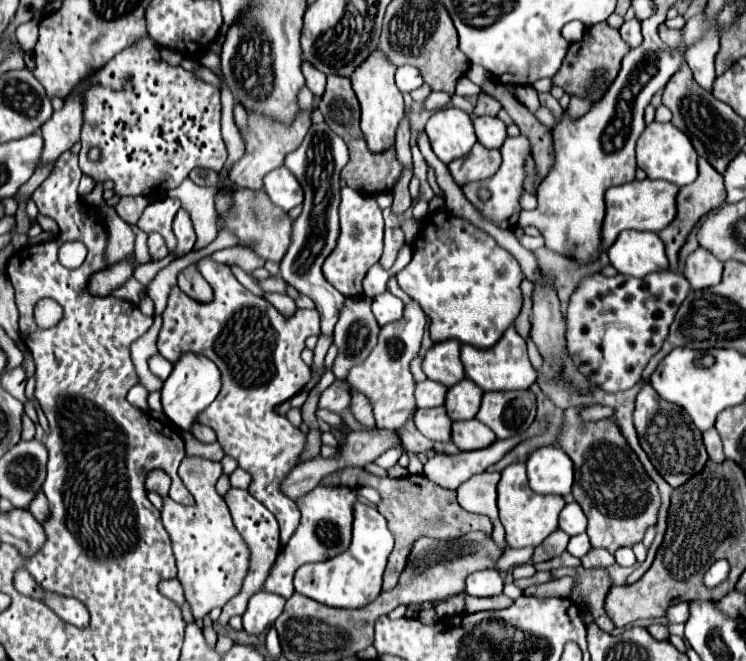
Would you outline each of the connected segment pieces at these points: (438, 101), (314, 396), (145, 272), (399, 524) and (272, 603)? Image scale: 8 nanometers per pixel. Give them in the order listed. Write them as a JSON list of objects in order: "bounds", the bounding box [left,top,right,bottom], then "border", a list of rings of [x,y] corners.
[{"bounds":[423,93,451,111],"border":[[[431,93],[431,95],[427,97],[427,101],[423,103],[423,107],[425,107],[427,111],[437,111],[437,109],[445,107],[445,105],[449,103],[449,99],[451,99],[451,95],[447,95],[447,93]]]},{"bounds":[301,387,319,427],"border":[[[315,387],[311,389],[311,395],[309,395],[309,399],[307,399],[307,403],[301,407],[301,411],[303,411],[303,423],[305,425],[313,425],[313,427],[319,427],[319,423],[317,423],[317,417],[315,417],[315,411],[317,411],[317,401],[319,401],[319,393],[315,393]]]},{"bounds":[133,254,175,286],"border":[[[169,254],[162,260],[150,262],[147,264],[140,264],[136,266],[133,276],[143,285],[148,286],[148,284],[154,279],[156,274],[160,269],[166,267],[173,261],[175,257]]]},{"bounds":[321,467,493,591],"border":[[[345,467],[341,473],[335,471],[327,477],[321,479],[323,485],[347,485],[347,487],[361,487],[361,485],[369,485],[373,489],[377,489],[381,493],[381,503],[377,505],[379,513],[387,519],[389,531],[395,537],[395,547],[393,553],[389,555],[389,563],[385,569],[385,577],[383,577],[383,589],[389,591],[395,587],[397,583],[397,575],[403,571],[405,563],[407,563],[407,555],[411,551],[411,543],[415,539],[419,539],[421,535],[425,537],[435,537],[435,539],[457,539],[469,531],[485,531],[491,533],[493,525],[485,515],[475,515],[465,511],[459,503],[457,503],[457,493],[443,489],[435,483],[431,483],[427,477],[423,475],[409,475],[403,479],[391,479],[391,477],[375,477],[371,473],[367,473],[361,467]]]},{"bounds":[243,591,285,635],"border":[[[259,591],[249,599],[249,607],[243,615],[243,627],[249,635],[263,633],[283,613],[285,597],[269,591]]]}]

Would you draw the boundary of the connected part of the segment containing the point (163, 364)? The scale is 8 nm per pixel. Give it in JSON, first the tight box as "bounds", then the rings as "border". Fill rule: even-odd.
{"bounds":[149,353,173,381],"border":[[[157,353],[157,355],[153,355],[153,357],[149,359],[149,371],[151,371],[153,375],[157,375],[161,381],[165,381],[165,379],[169,377],[171,369],[173,369],[173,365],[171,365],[161,353]]]}

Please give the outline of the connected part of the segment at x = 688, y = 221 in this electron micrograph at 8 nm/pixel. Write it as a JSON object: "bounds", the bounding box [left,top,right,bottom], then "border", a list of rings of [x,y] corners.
{"bounds":[659,157,725,271],"border":[[[699,157],[699,177],[697,177],[697,181],[693,181],[691,185],[681,187],[681,191],[679,191],[679,195],[677,195],[677,217],[669,223],[669,227],[665,227],[663,231],[659,231],[659,237],[661,237],[661,241],[665,243],[667,257],[669,257],[669,263],[671,263],[671,269],[673,269],[673,271],[677,269],[677,253],[679,253],[681,245],[685,243],[687,233],[693,229],[693,225],[695,225],[705,213],[717,209],[717,207],[723,205],[723,203],[725,203],[723,175],[717,173],[717,171],[707,163],[707,159]]]}

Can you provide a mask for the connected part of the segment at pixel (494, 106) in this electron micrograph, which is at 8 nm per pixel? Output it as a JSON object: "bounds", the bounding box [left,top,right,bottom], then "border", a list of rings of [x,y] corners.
{"bounds":[473,93,501,117],"border":[[[481,93],[473,115],[491,115],[491,117],[495,117],[499,113],[499,109],[501,109],[501,103],[495,97],[491,97],[487,93]]]}

